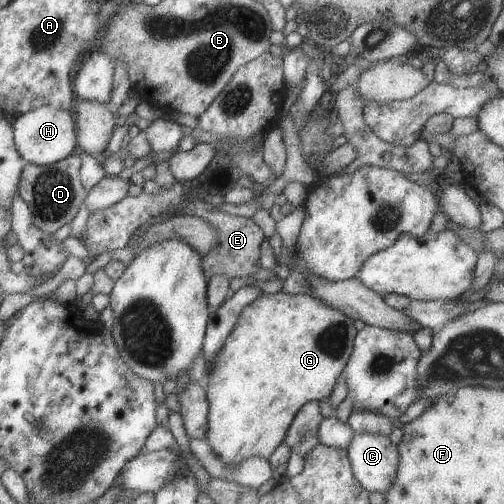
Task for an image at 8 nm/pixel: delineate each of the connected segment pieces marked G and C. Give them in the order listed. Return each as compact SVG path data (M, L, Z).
M279 291L275 294L262 295L256 300L253 300L250 304L247 304L241 310L241 314L237 316L237 322L233 326L230 334L227 334L219 354L215 356L215 362L213 362L213 368L209 372L209 376L205 376L202 382L208 399L209 414L207 416L207 434L205 434L205 440L207 440L208 448L220 459L223 464L239 464L241 460L250 457L260 457L267 459L279 444L283 443L287 428L293 421L298 409L307 402L318 402L321 398L329 398L332 393L333 386L339 378L339 374L343 371L345 364L347 364L349 356L353 350L354 339L357 330L355 330L354 322L351 318L348 318L335 310L335 308L329 308L325 302L312 298L310 295L299 294L289 295L285 292Z
M353 434L345 451L351 471L359 485L368 492L385 494L397 474L397 448L388 436Z

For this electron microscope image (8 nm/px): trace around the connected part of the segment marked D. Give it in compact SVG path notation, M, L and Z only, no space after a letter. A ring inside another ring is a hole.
M74 153L51 165L41 166L26 163L19 176L17 193L27 204L35 228L45 234L53 234L64 224L69 224L75 217L79 206L84 202L86 191L80 182L81 162Z

